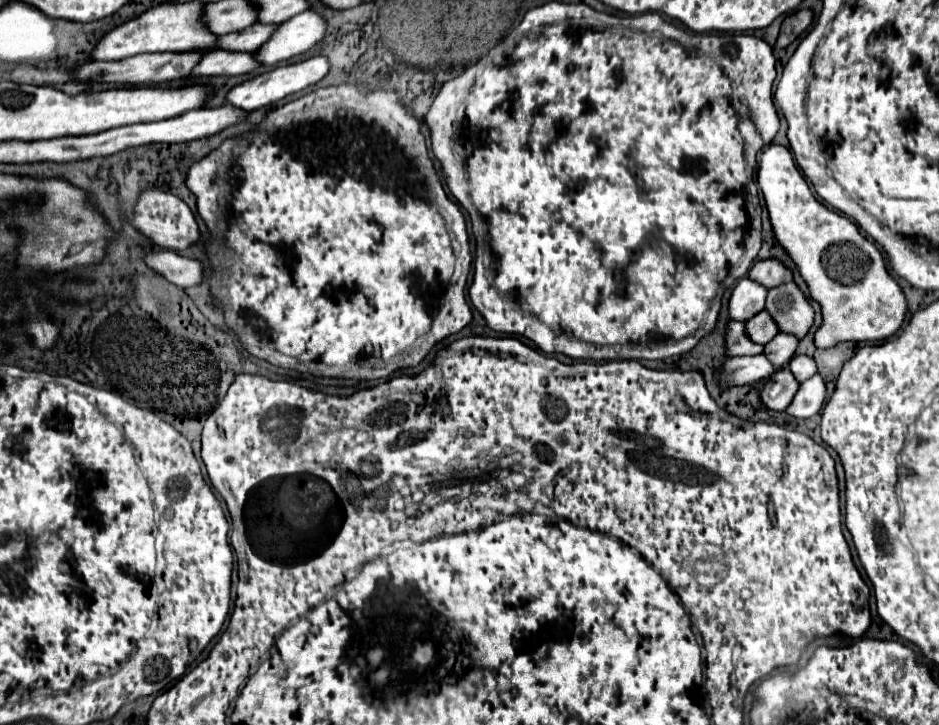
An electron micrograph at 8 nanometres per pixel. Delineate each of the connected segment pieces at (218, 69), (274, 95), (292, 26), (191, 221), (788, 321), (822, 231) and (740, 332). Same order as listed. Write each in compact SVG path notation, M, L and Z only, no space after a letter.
M211 50L195 66L191 76L239 76L259 68L255 54L251 52L223 52Z
M315 56L315 58L307 58L303 62L295 62L295 64L287 64L287 66L279 66L271 72L265 72L261 76L255 76L235 88L229 90L227 94L227 102L237 106L237 108L243 108L243 110L257 110L257 108L263 108L263 106L271 106L291 94L297 94L309 86L315 86L319 80L323 80L327 74L329 74L329 60L325 56Z
M315 10L301 12L291 20L283 22L275 34L257 50L261 64L273 66L293 56L305 54L327 34L327 20Z
M159 190L141 192L141 196L135 204L133 226L139 232L143 232L147 238L151 238L153 244L157 244L161 248L169 248L169 250L185 250L185 248L193 246L195 242L199 242L199 238L201 238L201 230L195 222L195 216L189 210L189 206L181 198L167 194L167 192L159 192Z
M795 282L771 288L765 310L779 324L781 332L791 332L797 338L803 338L809 332L815 318L811 302Z
M765 146L757 182L779 244L799 266L813 300L821 304L823 326L815 334L815 346L829 348L831 344L847 340L879 342L897 334L905 322L907 298L897 280L889 274L881 250L861 236L855 222L813 198L787 146Z
M731 320L727 326L727 354L729 356L755 356L763 352L763 344L753 344L749 336L745 336L745 322Z

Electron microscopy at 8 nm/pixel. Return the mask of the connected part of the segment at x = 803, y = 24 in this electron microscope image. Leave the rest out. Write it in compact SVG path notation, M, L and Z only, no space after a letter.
M803 8L791 16L787 16L783 20L783 26L781 26L781 34L779 34L779 40L777 44L781 48L787 48L793 40L797 40L813 22L813 12L809 8Z

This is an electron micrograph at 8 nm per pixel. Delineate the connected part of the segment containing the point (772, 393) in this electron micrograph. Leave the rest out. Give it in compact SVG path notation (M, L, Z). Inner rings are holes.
M781 368L763 386L761 400L767 408L783 412L783 410L787 410L793 396L797 394L797 388L799 388L799 382L795 380L795 376L789 374L789 368Z

